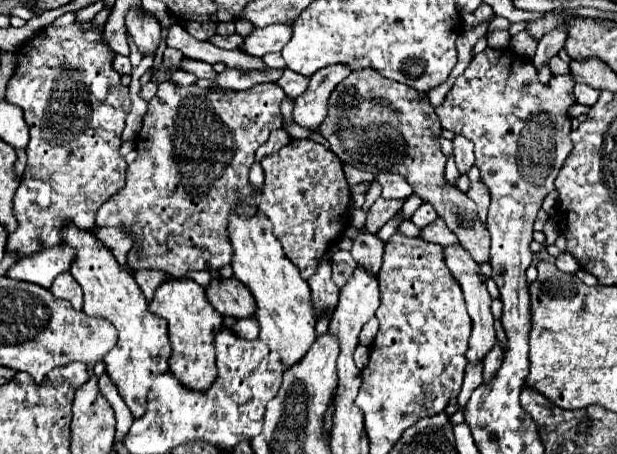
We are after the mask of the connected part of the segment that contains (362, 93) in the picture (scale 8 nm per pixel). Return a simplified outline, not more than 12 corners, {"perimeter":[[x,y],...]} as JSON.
{"perimeter":[[371,69],[335,87],[319,125],[361,171],[403,175],[489,263],[477,205],[445,179],[425,93]]}

